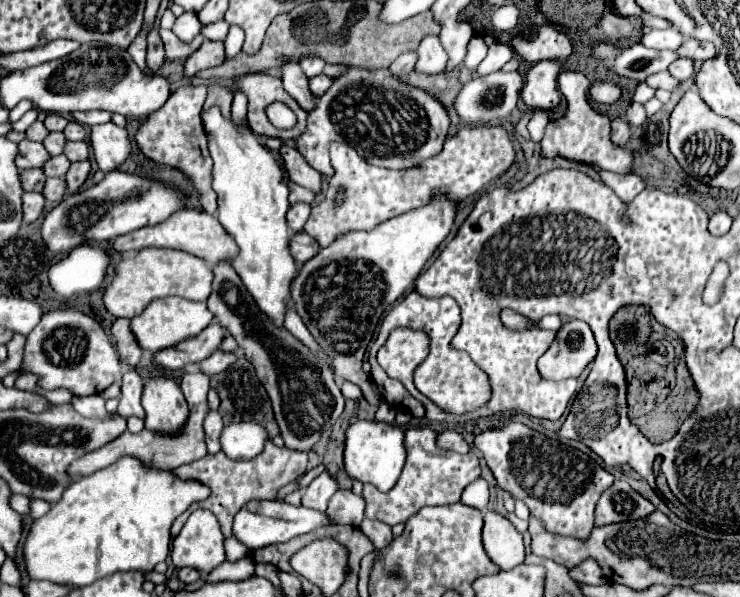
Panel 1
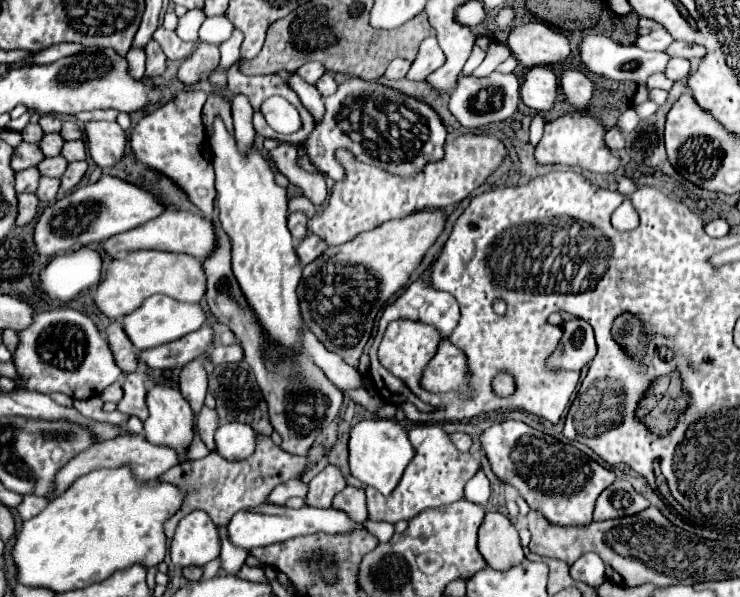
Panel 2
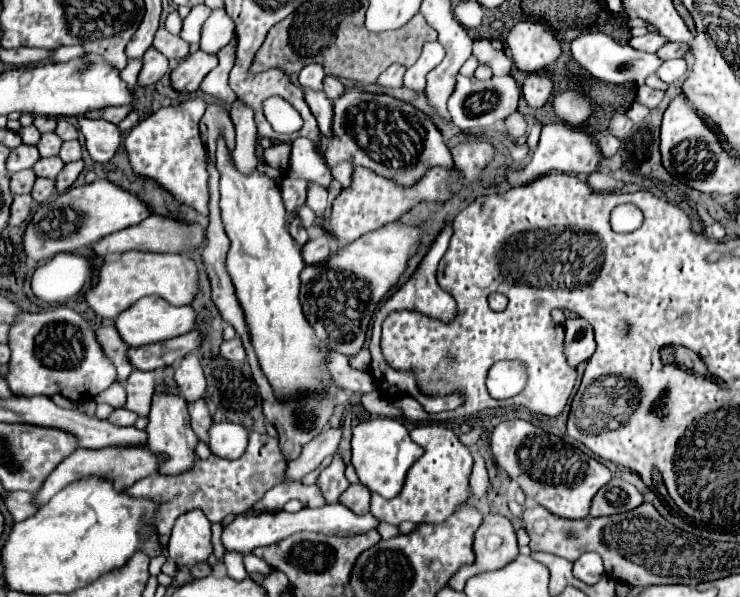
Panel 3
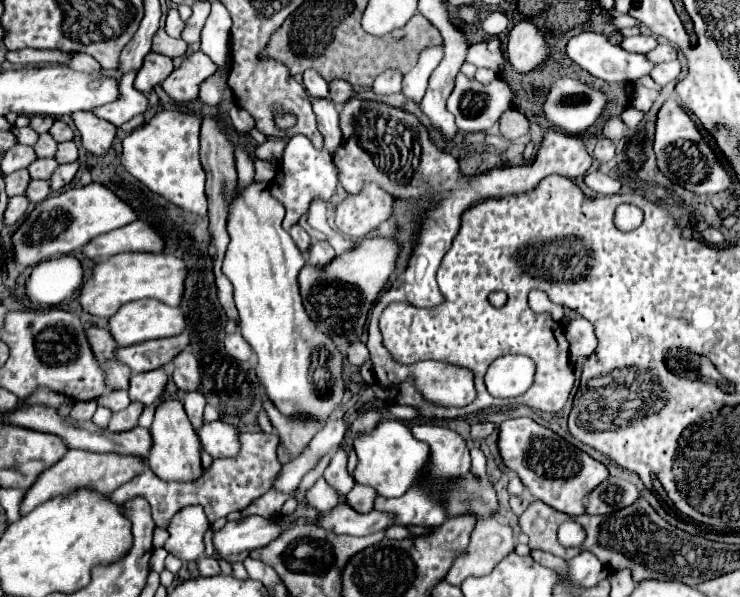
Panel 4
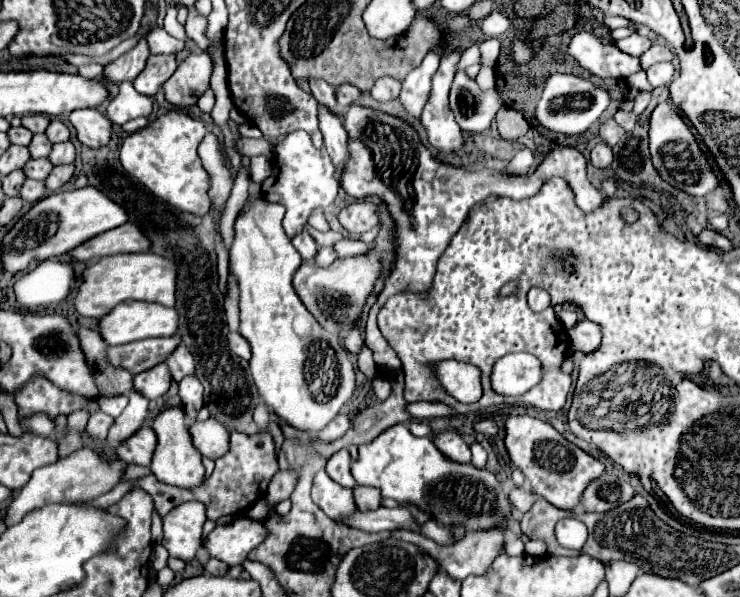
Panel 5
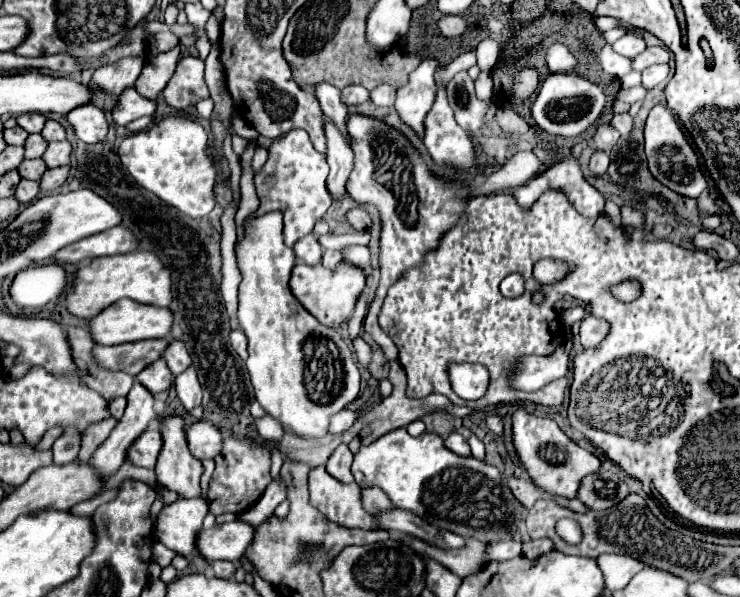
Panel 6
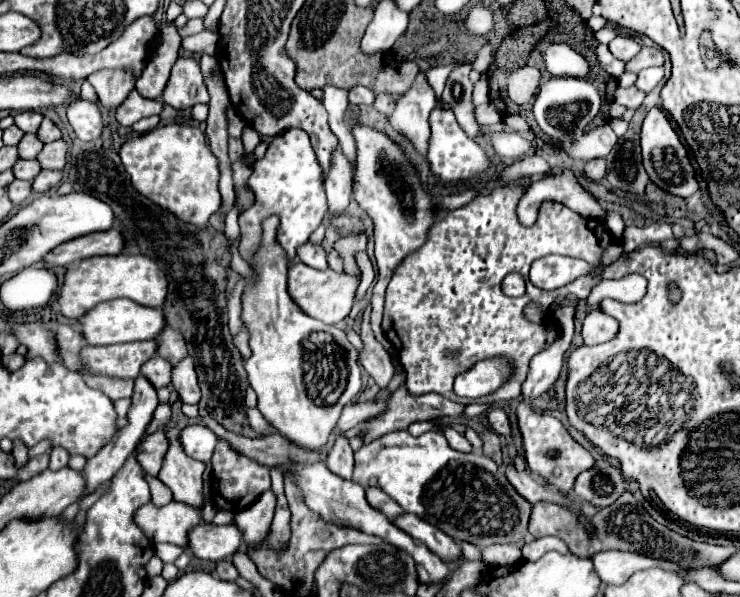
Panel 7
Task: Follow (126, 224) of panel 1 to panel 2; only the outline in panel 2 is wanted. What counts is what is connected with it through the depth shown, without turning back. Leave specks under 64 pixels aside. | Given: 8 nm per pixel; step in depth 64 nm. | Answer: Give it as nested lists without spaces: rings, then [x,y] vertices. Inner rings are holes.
[[[102,176],[96,184],[78,186],[42,210],[34,226],[36,252],[44,256],[56,256],[58,252],[100,244],[108,240],[108,236],[132,230],[160,216],[160,212],[164,212],[164,206],[156,200],[156,196],[148,196],[148,192],[142,192],[142,188],[124,184],[124,180],[116,180],[114,176]]]

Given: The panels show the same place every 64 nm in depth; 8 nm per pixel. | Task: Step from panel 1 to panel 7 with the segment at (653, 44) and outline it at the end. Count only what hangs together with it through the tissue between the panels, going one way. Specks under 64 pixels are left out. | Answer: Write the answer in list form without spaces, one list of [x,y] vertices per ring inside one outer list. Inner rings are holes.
[[[616,36],[610,44],[608,44],[610,52],[614,56],[618,56],[618,60],[628,62],[630,58],[634,58],[638,54],[638,50],[642,48],[634,38],[624,38],[624,36]]]

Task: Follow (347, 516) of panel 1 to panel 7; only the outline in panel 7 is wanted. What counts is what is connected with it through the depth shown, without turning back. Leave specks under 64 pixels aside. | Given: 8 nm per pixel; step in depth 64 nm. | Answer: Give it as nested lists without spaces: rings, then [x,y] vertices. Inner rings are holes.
[[[368,488],[366,490],[366,500],[372,506],[376,506],[376,510],[384,512],[388,518],[396,518],[396,516],[400,516],[400,512],[404,514],[402,506],[396,504],[392,498],[388,498],[384,492],[380,492],[380,488]]]

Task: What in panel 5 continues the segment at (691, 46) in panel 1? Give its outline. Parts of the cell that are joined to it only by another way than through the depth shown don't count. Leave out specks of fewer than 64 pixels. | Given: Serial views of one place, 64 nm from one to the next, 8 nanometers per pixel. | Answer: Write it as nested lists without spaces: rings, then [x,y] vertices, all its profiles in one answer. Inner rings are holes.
[[[650,46],[642,56],[640,56],[640,64],[644,66],[644,70],[656,62],[666,62],[666,60],[672,60],[672,52],[666,48],[666,46]]]

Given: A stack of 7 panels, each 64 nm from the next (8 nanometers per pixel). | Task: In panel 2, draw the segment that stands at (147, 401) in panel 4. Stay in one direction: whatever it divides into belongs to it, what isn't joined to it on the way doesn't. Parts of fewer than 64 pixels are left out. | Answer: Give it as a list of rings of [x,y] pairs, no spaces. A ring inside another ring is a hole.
[[[132,372],[124,380],[124,398],[118,402],[118,410],[126,412],[130,416],[138,416],[140,420],[148,418],[148,408],[146,408],[146,374]]]

